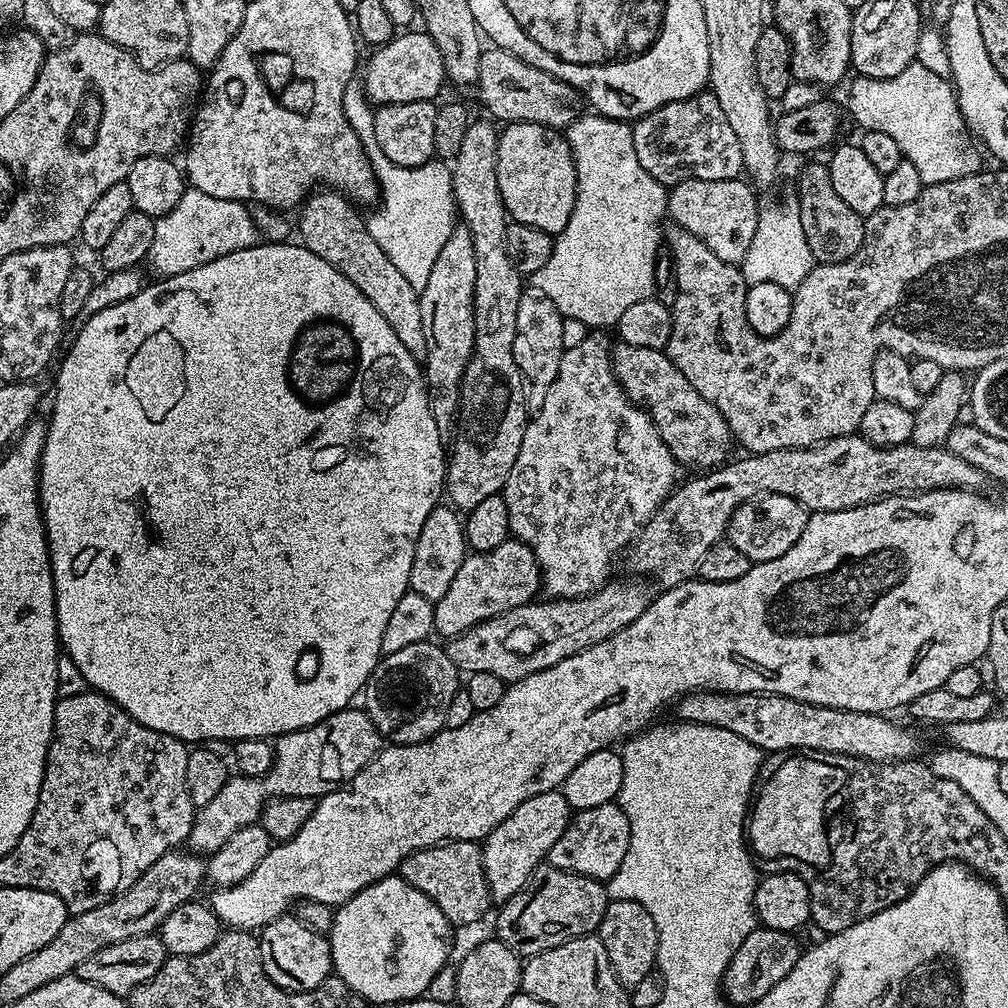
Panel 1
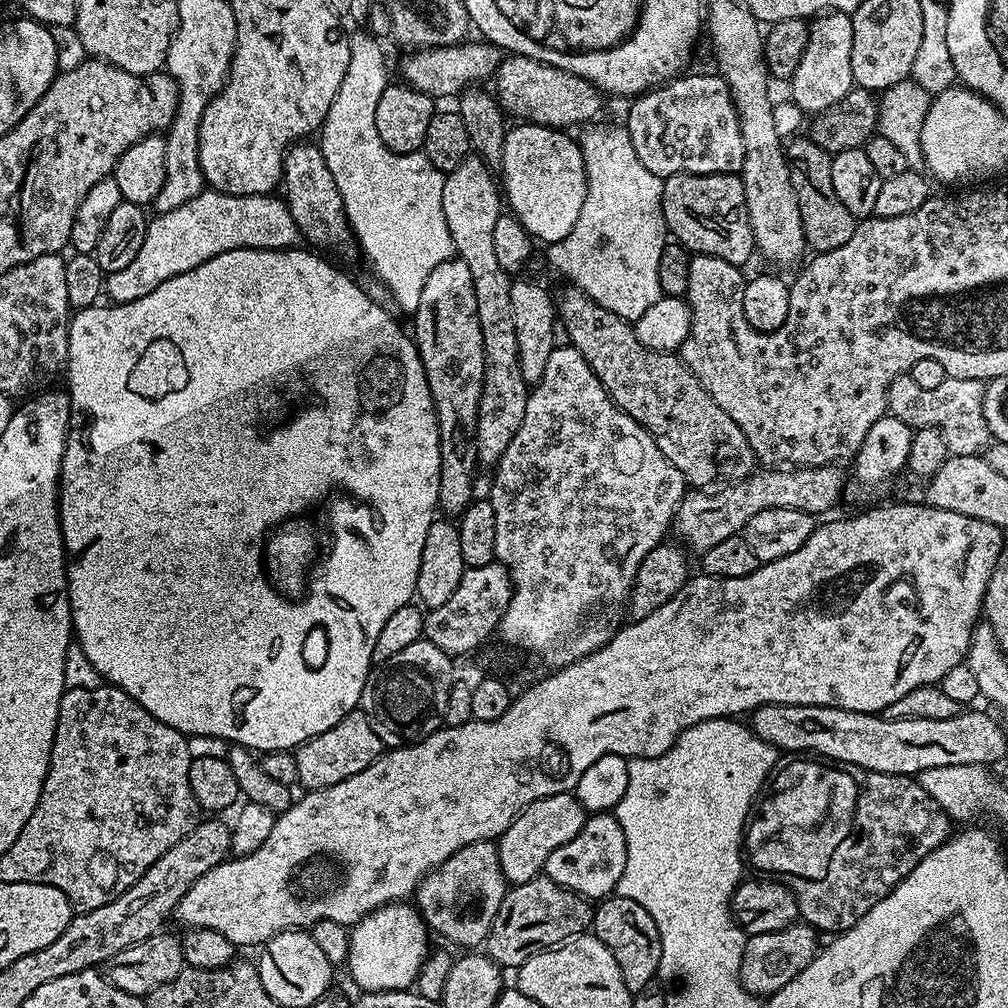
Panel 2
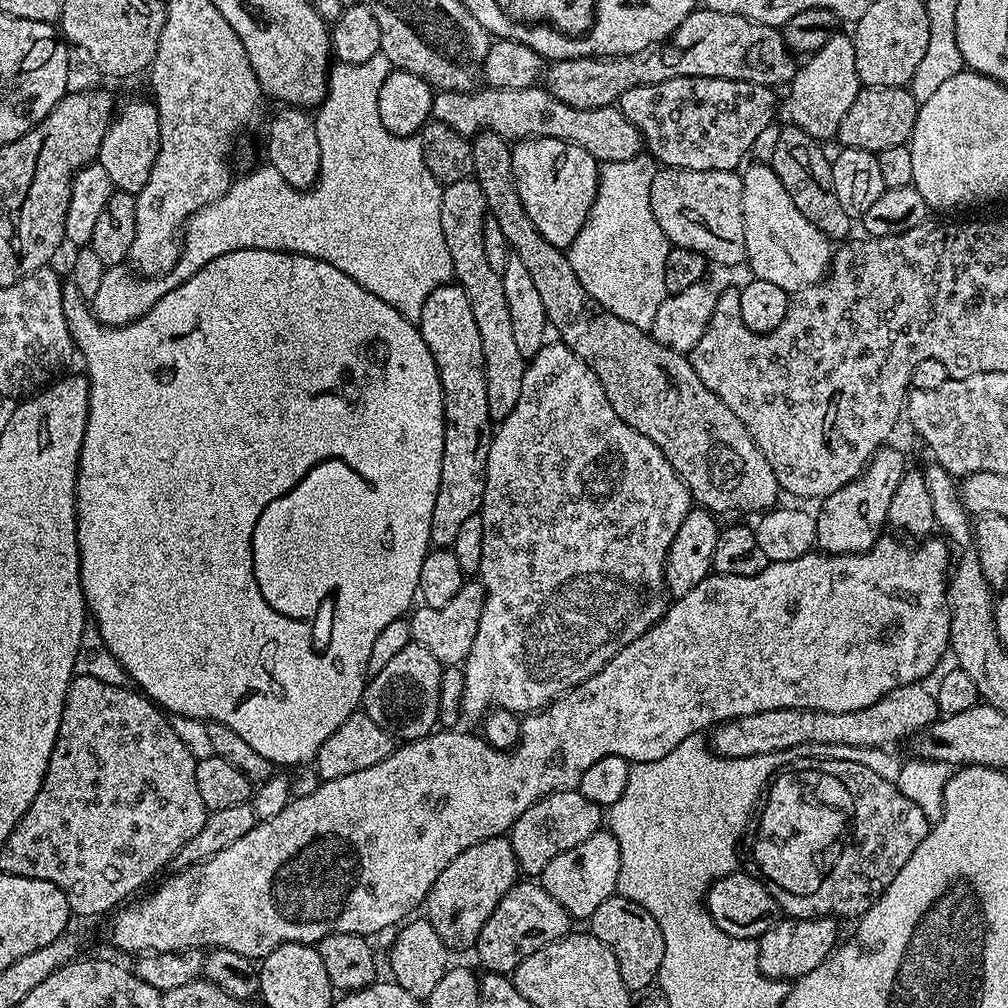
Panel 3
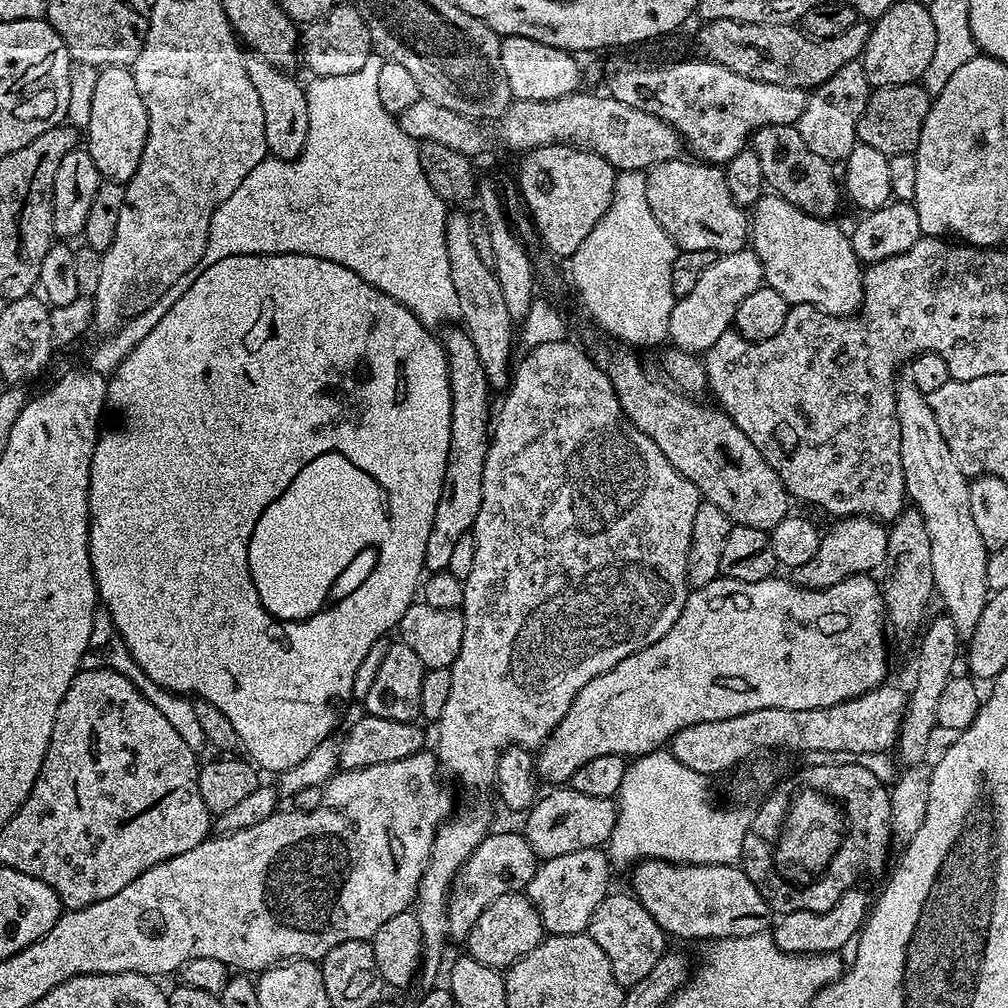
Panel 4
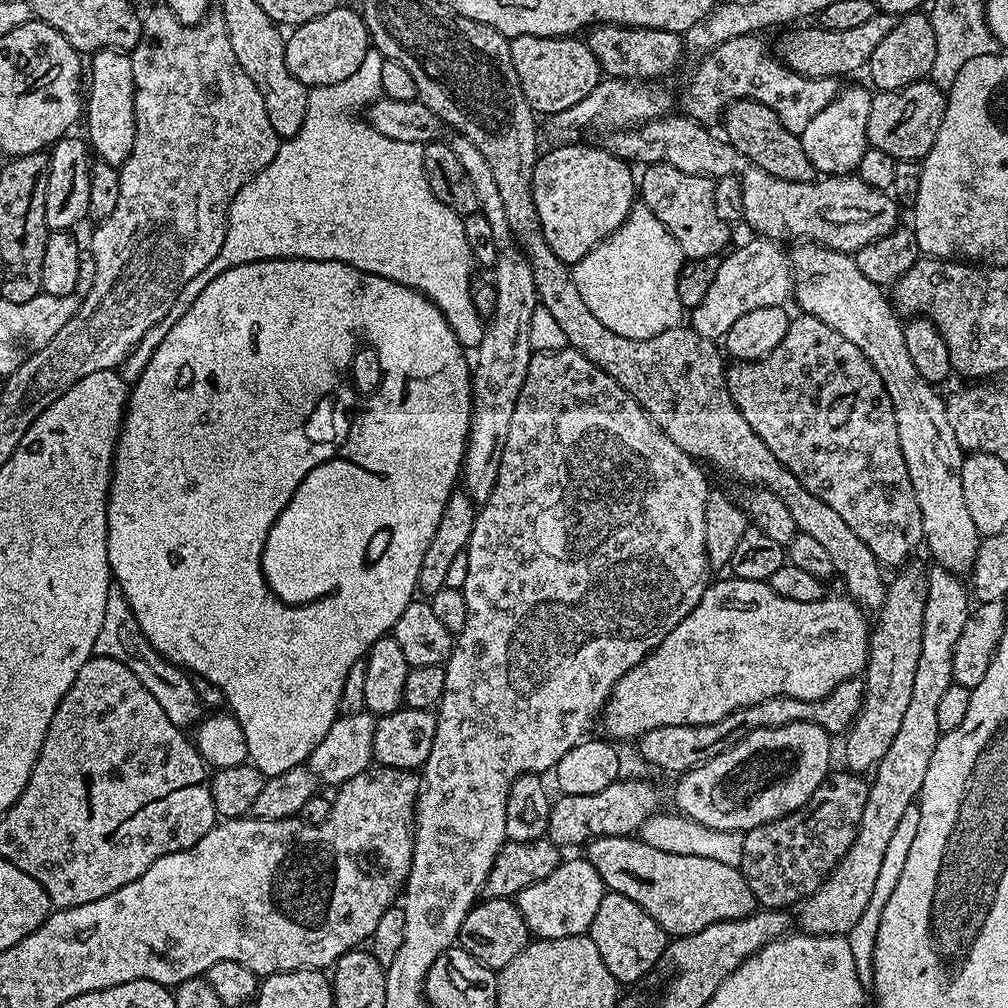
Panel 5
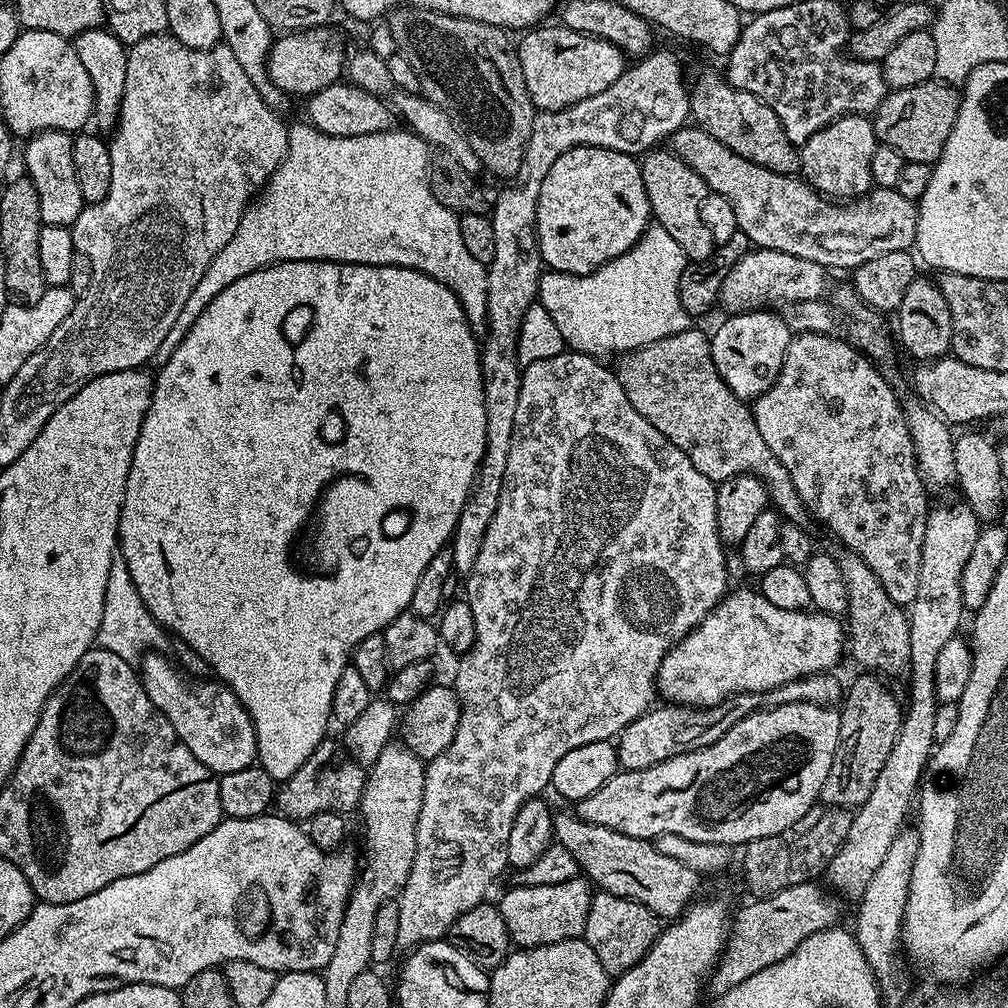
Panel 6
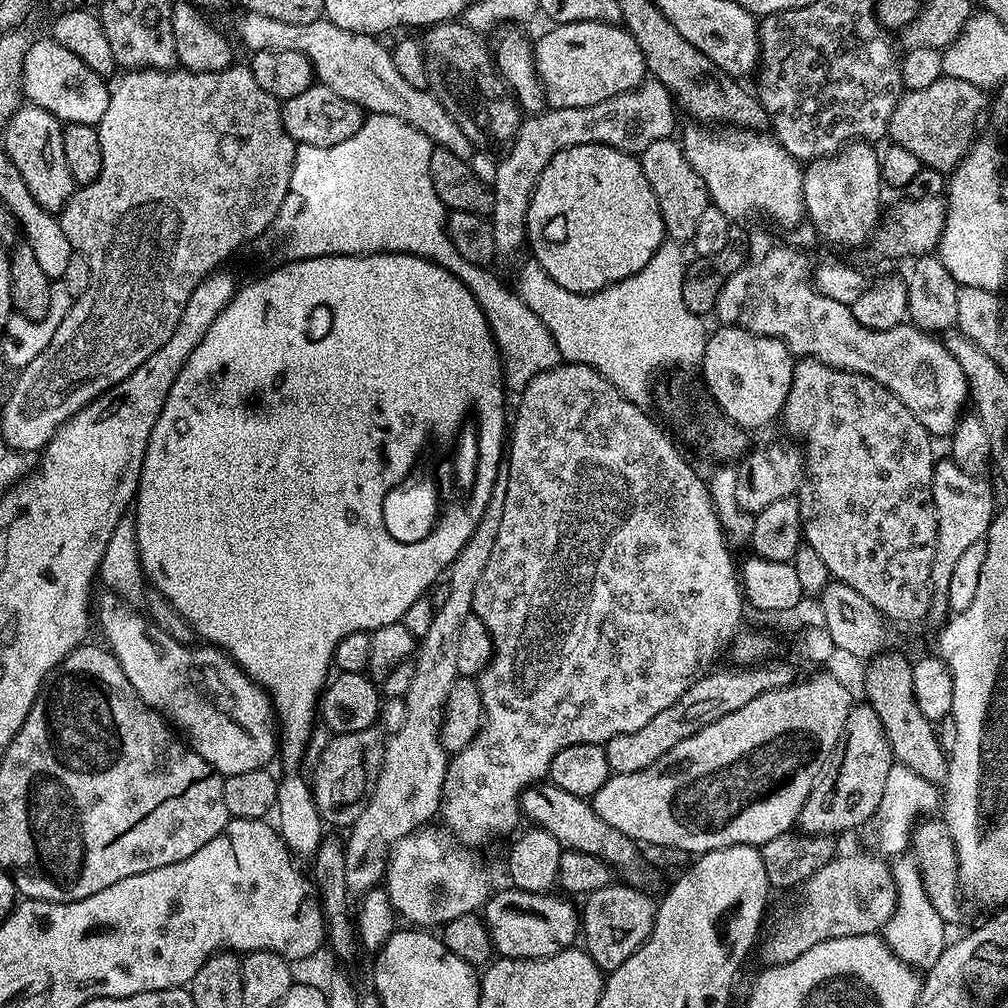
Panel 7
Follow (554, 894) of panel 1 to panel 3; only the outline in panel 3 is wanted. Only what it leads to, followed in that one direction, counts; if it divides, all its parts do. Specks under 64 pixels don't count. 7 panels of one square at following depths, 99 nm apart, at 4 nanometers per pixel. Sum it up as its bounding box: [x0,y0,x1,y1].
[474,882,574,974]

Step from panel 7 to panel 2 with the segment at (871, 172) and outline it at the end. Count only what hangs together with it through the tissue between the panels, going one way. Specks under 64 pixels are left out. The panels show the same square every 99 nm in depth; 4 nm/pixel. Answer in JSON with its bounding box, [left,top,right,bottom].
[790,12,854,113]

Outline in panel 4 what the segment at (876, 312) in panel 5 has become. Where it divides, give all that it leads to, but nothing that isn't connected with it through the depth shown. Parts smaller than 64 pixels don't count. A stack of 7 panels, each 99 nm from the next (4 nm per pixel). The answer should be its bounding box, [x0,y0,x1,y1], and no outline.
[750,194,990,638]

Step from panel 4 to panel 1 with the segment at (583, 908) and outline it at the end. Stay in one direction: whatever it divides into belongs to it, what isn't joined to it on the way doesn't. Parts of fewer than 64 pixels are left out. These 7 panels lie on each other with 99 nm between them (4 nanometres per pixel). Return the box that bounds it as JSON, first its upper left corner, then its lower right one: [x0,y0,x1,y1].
[547,803,630,882]

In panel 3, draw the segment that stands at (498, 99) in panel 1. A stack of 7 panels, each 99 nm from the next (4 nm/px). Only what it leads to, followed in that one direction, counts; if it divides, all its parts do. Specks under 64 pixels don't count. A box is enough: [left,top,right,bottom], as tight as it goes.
[542,6,798,110]

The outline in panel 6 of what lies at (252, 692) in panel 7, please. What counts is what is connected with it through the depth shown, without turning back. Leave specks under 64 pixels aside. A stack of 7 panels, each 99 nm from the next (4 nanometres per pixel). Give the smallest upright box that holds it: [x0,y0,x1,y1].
[138,654,257,774]

